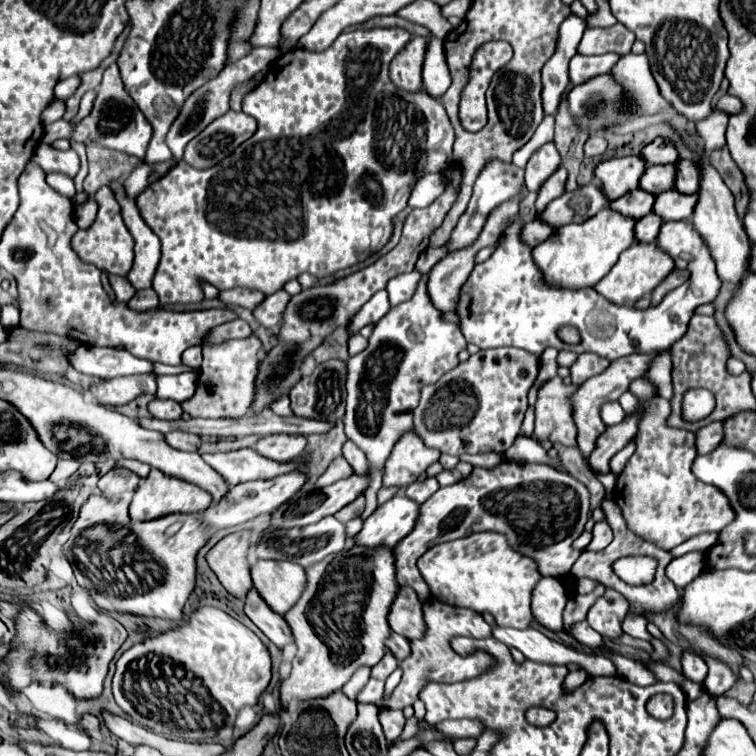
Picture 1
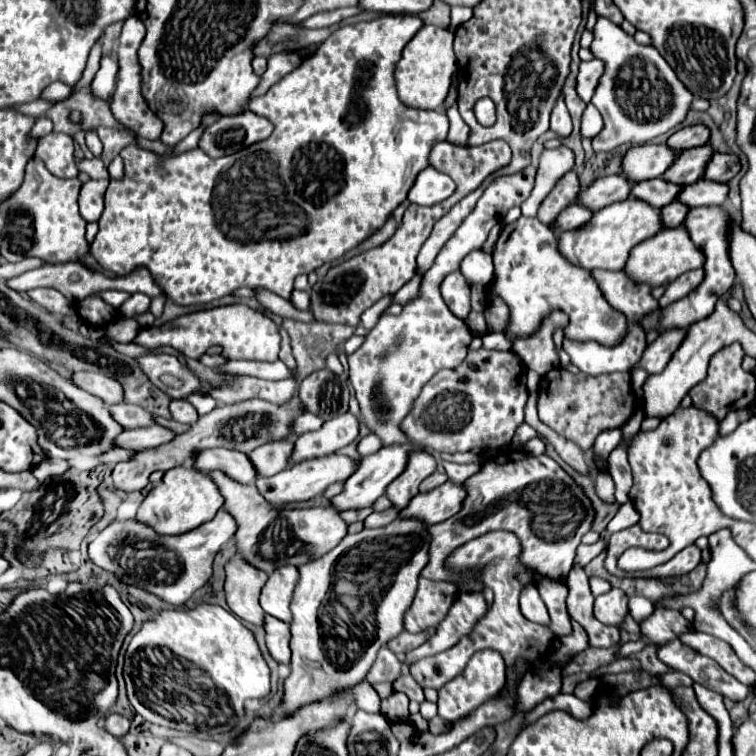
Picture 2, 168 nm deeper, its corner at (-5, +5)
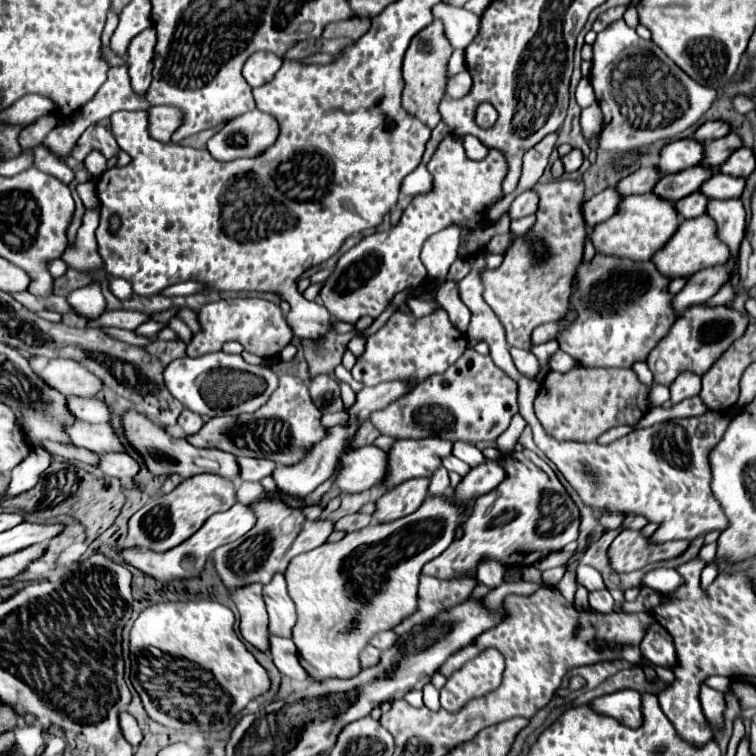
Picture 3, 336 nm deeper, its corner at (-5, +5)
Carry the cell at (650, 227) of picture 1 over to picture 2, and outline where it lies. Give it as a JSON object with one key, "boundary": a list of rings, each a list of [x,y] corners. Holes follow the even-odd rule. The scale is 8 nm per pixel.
{"boundary":[[[676,199],[674,203],[670,203],[668,207],[662,209],[662,221],[664,221],[664,227],[680,225],[680,223],[686,219],[686,213],[688,213],[688,205],[678,203],[678,199]]]}

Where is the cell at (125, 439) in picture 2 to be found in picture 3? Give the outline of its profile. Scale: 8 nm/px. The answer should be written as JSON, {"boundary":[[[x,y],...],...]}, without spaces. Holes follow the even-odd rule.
{"boundary":[[[76,423],[76,425],[68,427],[66,431],[78,447],[86,447],[86,449],[96,451],[100,455],[110,453],[110,451],[124,451],[120,435],[108,423],[104,423],[104,425]]]}

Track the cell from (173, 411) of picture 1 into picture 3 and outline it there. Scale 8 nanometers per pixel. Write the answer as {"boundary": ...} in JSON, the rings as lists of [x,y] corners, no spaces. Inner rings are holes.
{"boundary":[[[184,409],[182,415],[178,417],[178,425],[184,429],[186,435],[194,435],[204,425],[204,421],[202,421],[200,415],[194,415],[194,413],[190,413],[190,411]]]}

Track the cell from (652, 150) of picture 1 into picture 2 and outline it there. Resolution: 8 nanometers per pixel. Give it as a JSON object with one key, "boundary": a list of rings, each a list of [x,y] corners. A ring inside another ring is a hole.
{"boundary":[[[692,125],[692,127],[682,127],[680,131],[676,131],[670,139],[668,139],[668,147],[674,147],[678,151],[690,149],[690,147],[700,147],[706,145],[710,135],[708,135],[708,127],[706,125]]]}

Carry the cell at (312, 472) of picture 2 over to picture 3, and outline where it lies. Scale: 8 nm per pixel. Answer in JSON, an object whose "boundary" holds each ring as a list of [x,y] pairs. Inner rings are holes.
{"boundary":[[[374,445],[348,451],[340,457],[334,487],[342,493],[360,493],[382,481],[386,471],[386,453]]]}

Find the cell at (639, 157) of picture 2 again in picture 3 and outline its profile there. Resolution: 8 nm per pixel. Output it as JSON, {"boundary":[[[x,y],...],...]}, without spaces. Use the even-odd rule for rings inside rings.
{"boundary":[[[694,139],[672,141],[662,147],[662,155],[658,155],[658,171],[664,175],[684,171],[686,167],[694,167],[702,161],[702,143]]]}

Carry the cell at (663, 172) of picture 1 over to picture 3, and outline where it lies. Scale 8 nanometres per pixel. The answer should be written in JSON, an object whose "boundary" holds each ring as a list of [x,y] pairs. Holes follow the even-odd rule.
{"boundary":[[[730,133],[718,141],[710,141],[706,143],[706,159],[702,159],[702,167],[720,167],[720,163],[726,161],[726,157],[730,157],[732,151],[736,151],[740,147],[740,139],[738,135]]]}

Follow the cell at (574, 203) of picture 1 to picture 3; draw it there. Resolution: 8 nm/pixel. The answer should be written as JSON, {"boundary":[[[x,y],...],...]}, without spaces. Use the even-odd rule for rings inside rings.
{"boundary":[[[640,167],[634,173],[630,173],[628,177],[620,179],[616,183],[616,191],[618,195],[626,197],[626,195],[636,195],[636,193],[648,193],[654,183],[662,177],[660,171],[656,171],[656,167]]]}

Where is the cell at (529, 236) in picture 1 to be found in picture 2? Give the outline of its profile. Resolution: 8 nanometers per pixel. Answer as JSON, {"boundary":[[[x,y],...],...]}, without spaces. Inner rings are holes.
{"boundary":[[[570,203],[556,219],[556,225],[552,227],[554,231],[568,231],[568,229],[576,229],[576,227],[582,227],[586,225],[590,219],[592,219],[592,211],[586,209],[584,205],[580,203]]]}

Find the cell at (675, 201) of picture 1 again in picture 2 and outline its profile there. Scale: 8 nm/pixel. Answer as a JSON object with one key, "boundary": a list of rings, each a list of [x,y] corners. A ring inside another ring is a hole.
{"boundary":[[[700,179],[692,185],[686,185],[682,189],[682,195],[678,199],[686,203],[688,207],[702,207],[702,205],[722,205],[728,197],[728,185],[716,183],[708,179]]]}

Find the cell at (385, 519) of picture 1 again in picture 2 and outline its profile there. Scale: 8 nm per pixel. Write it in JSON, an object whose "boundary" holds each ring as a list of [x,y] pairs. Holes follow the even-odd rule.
{"boundary":[[[446,481],[444,485],[436,487],[430,493],[420,493],[410,501],[410,507],[406,511],[400,511],[402,517],[418,517],[426,519],[426,523],[442,523],[450,517],[454,517],[466,499],[466,487],[464,483],[452,483]]]}

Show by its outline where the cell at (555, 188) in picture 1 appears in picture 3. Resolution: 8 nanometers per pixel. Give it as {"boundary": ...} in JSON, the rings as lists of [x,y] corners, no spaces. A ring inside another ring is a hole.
{"boundary":[[[554,179],[548,183],[534,185],[534,191],[540,197],[536,211],[536,223],[530,229],[530,235],[540,237],[550,247],[550,257],[542,265],[534,265],[526,243],[514,243],[498,269],[486,269],[482,275],[484,281],[484,301],[492,307],[496,317],[506,329],[506,341],[510,347],[520,347],[530,351],[532,331],[548,321],[558,321],[568,311],[570,285],[576,275],[576,269],[582,261],[584,241],[586,241],[586,223],[580,213],[584,201],[584,183],[578,179]]]}

